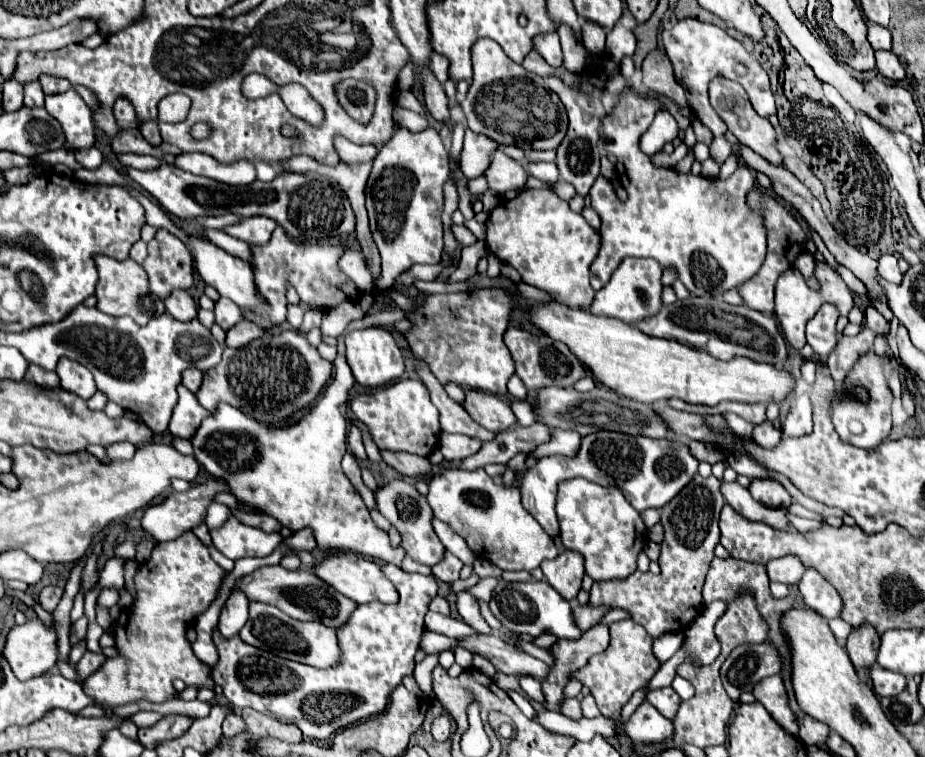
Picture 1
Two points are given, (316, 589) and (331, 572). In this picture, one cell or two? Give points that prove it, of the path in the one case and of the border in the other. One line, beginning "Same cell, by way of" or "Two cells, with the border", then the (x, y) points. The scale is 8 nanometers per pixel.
Two cells, with the border (313, 570), (314, 574), (319, 576), (319, 579), (325, 580), (326, 584), (335, 588), (344, 596), (351, 598), (359, 605)

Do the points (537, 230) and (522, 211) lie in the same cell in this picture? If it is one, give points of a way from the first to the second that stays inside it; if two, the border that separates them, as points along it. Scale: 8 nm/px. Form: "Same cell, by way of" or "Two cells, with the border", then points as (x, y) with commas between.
Same cell, by way of (527, 222)

